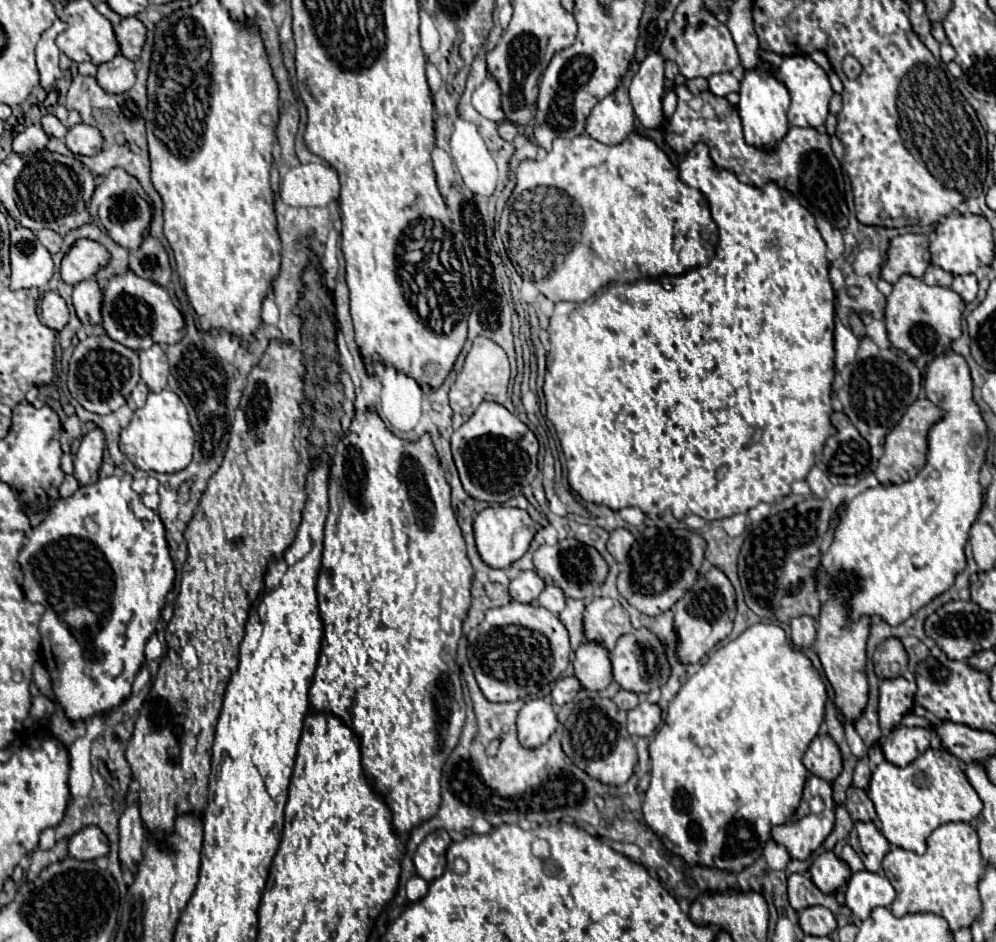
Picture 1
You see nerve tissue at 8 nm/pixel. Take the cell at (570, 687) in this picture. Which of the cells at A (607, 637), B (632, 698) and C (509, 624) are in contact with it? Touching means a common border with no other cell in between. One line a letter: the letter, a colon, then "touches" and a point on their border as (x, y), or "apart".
A: apart
B: apart
C: touches (554, 681)

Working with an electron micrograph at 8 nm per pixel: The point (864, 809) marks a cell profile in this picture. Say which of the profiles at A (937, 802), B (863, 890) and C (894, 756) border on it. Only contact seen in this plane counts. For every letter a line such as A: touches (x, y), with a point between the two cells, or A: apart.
A: touches (873, 805)
B: apart
C: apart

